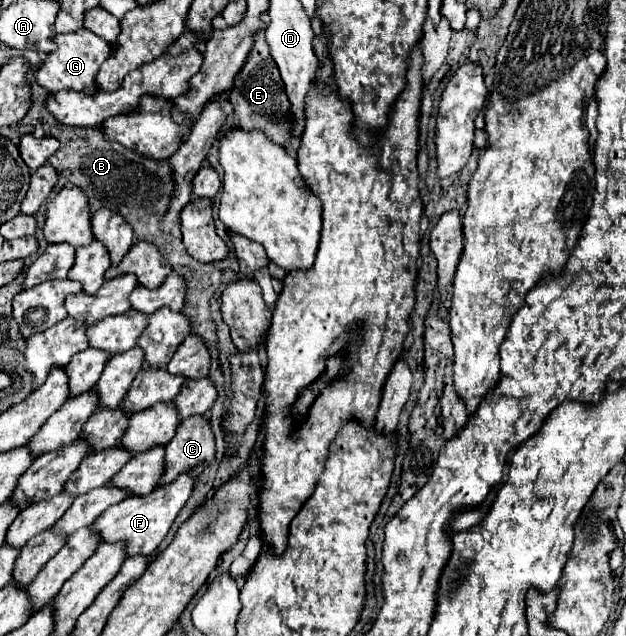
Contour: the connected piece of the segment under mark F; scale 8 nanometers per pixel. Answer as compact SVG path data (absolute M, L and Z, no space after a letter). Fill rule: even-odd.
M190 474L178 476L172 484L156 488L152 494L146 498L126 498L116 506L110 506L104 514L100 514L88 528L94 532L100 542L124 542L126 546L126 556L150 556L158 548L158 544L164 540L168 534L174 518L186 504L190 492L194 488L194 478Z

